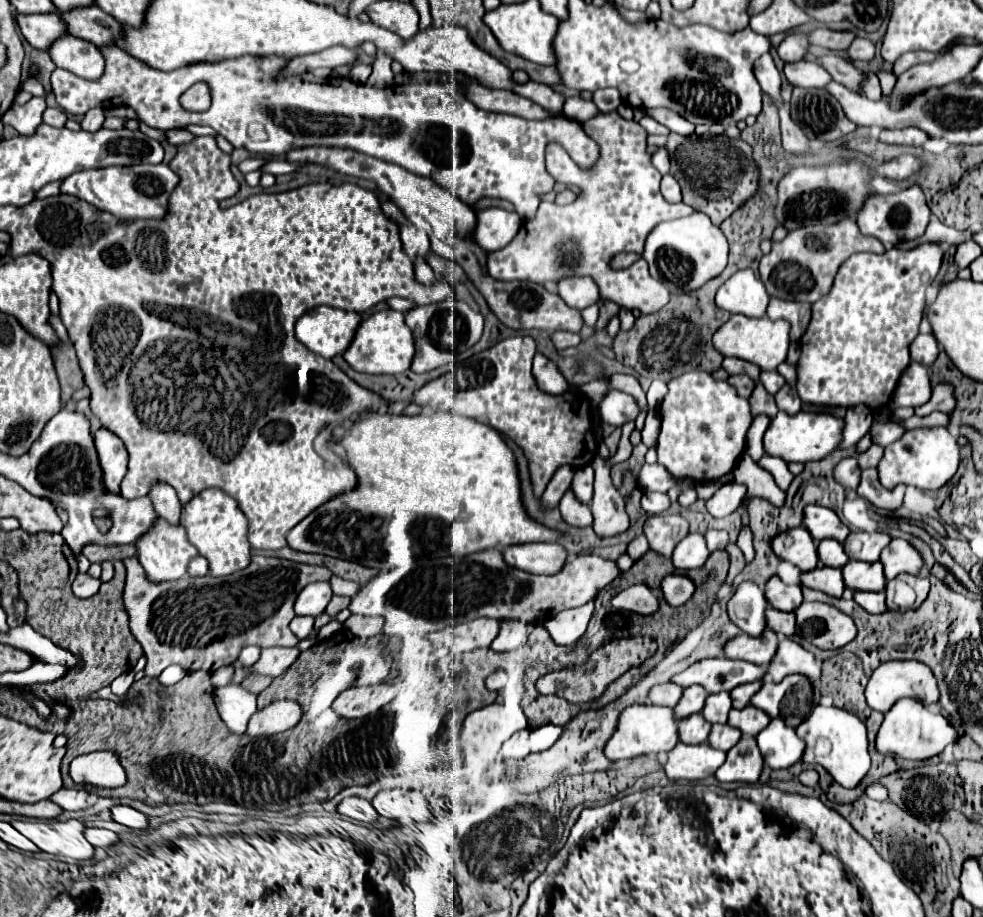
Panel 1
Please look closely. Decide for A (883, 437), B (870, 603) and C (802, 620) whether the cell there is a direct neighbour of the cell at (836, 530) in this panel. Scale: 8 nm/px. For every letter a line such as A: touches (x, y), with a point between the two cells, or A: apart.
A: apart
B: apart
C: apart

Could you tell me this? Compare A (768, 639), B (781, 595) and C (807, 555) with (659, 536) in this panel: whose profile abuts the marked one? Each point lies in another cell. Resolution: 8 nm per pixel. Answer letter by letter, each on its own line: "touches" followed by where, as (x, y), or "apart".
A: apart
B: apart
C: apart

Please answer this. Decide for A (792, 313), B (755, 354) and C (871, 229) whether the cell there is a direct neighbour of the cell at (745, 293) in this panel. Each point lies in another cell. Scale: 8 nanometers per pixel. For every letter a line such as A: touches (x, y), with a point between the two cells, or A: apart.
A: touches (767, 305)
B: touches (748, 316)
C: apart

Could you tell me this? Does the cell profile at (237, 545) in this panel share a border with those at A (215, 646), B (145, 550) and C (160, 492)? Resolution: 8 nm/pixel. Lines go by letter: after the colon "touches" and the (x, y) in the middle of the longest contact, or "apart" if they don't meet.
A: touches (232, 572)
B: touches (187, 538)
C: touches (180, 513)

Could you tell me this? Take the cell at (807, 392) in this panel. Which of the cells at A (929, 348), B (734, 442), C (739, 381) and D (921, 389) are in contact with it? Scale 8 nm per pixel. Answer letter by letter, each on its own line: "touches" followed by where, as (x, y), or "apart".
A: touches (908, 347)
B: apart
C: apart
D: touches (897, 383)

